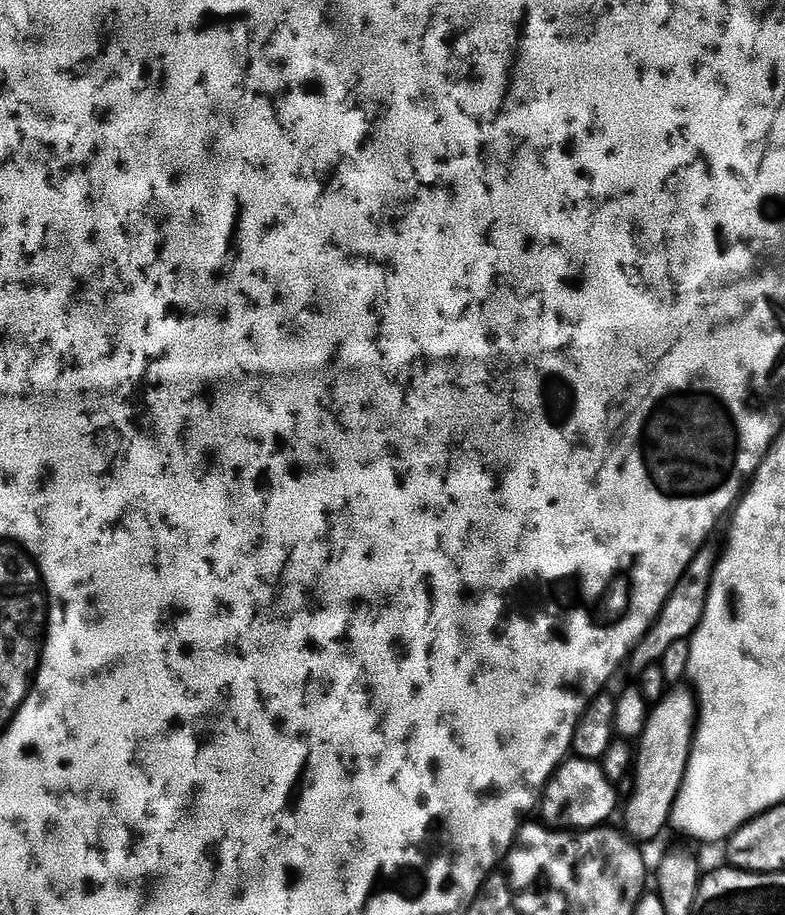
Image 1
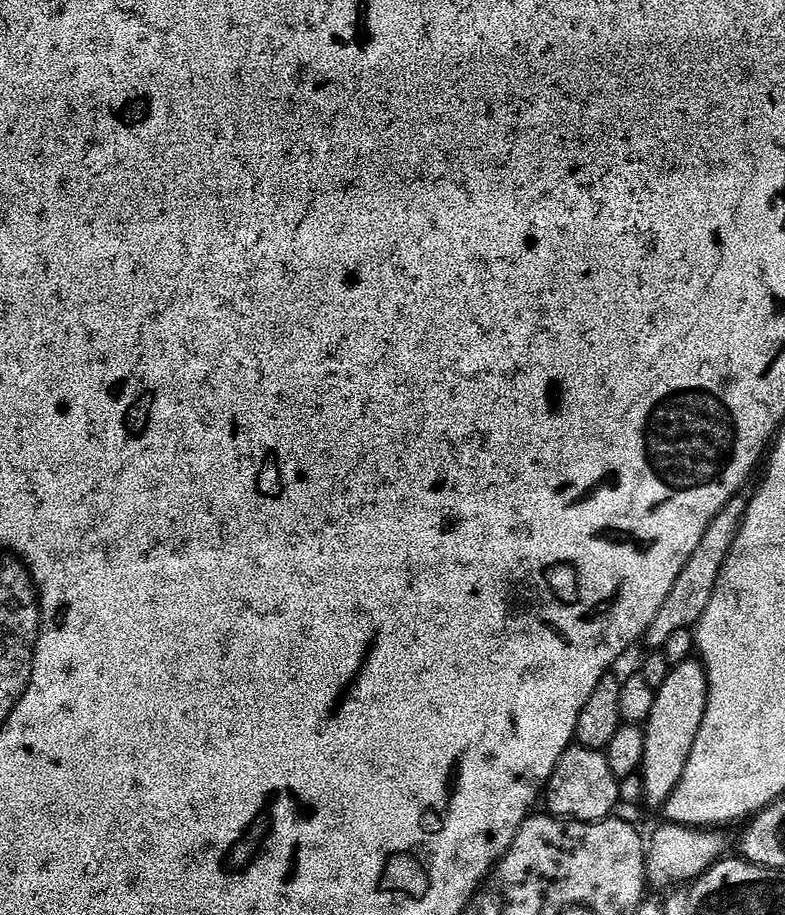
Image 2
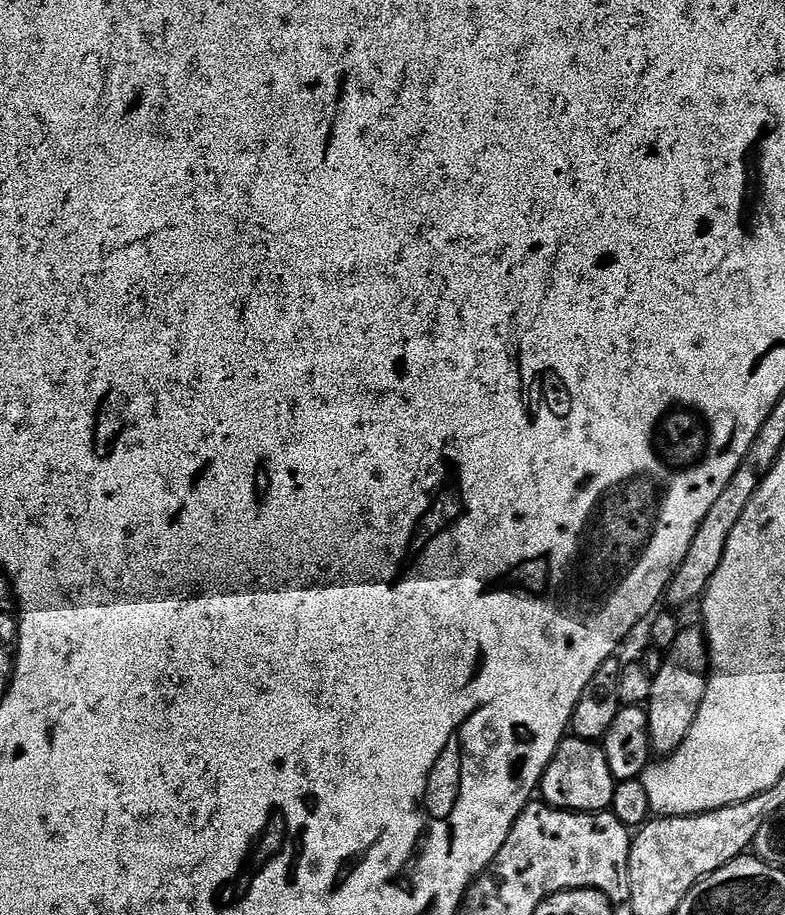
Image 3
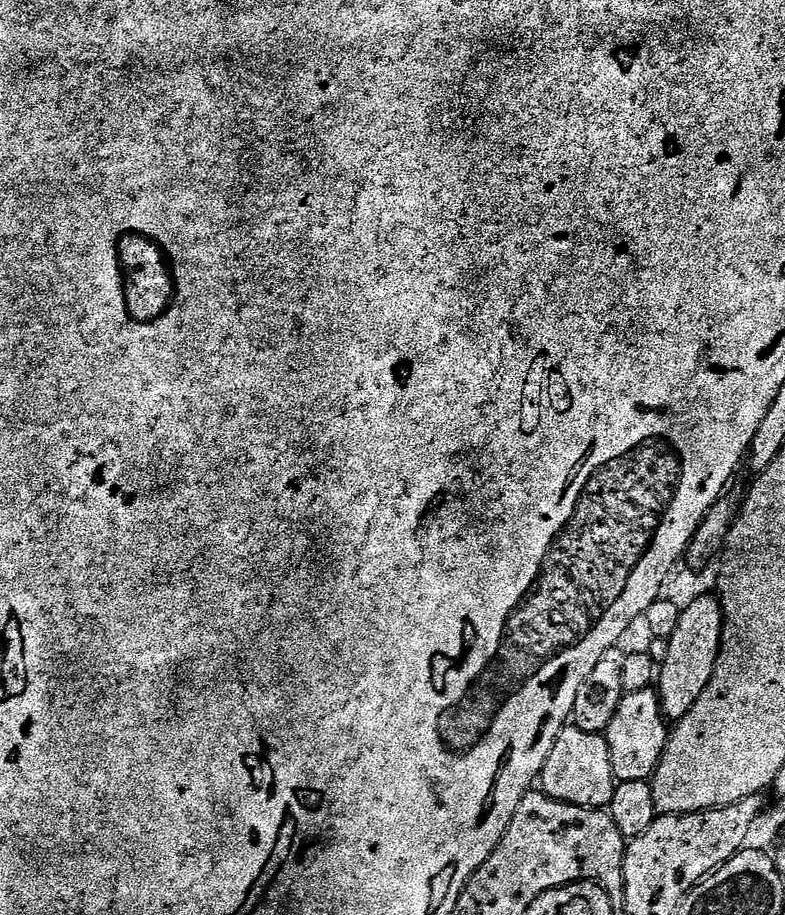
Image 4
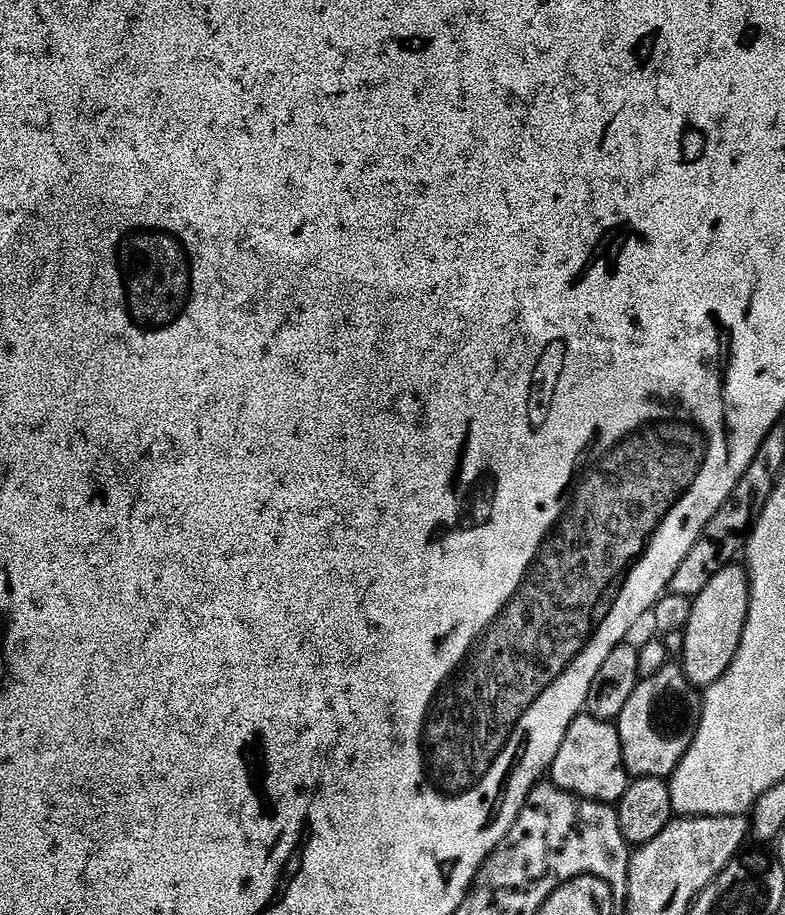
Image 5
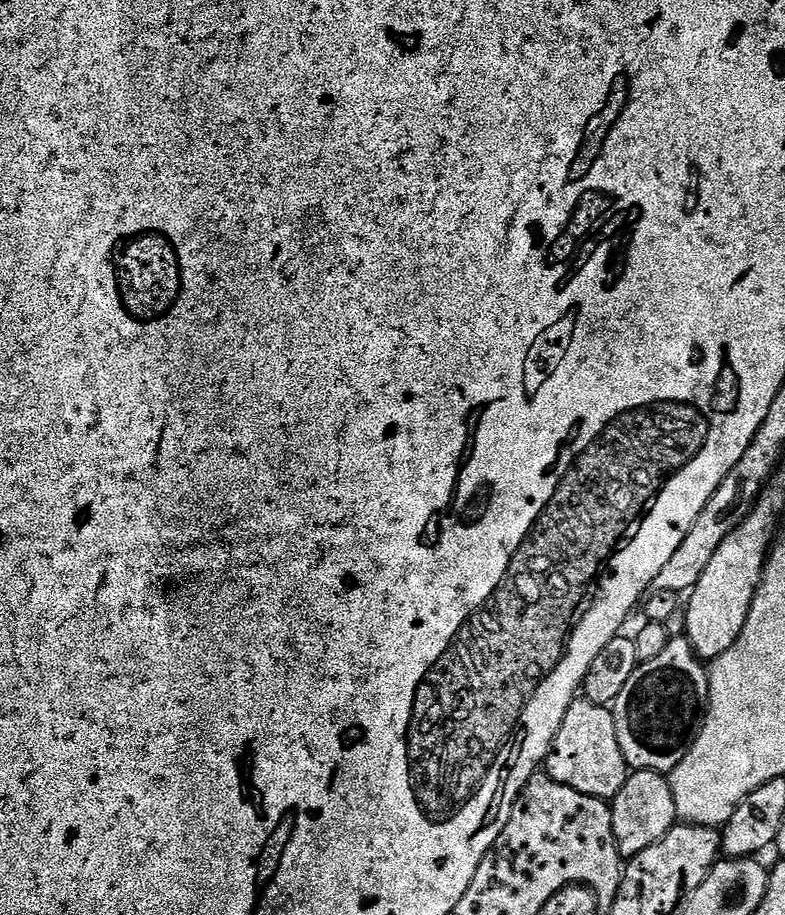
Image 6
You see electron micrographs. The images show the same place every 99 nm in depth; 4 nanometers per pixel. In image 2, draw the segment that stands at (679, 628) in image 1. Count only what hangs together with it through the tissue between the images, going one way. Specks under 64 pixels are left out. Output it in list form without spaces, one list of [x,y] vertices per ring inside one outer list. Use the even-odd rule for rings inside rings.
[[[740,494],[733,496],[728,501],[728,505],[713,518],[710,526],[706,526],[706,534],[702,534],[702,542],[698,542],[698,550],[694,550],[694,554],[690,554],[690,562],[686,562],[686,566],[682,566],[682,574],[678,574],[666,602],[662,602],[662,606],[658,610],[657,625],[668,624],[667,626],[672,628],[692,628],[699,624],[702,614],[710,602],[710,594],[714,590],[718,574],[724,565],[724,559],[732,549],[736,532],[744,520],[746,500],[745,497],[742,497],[743,495]]]

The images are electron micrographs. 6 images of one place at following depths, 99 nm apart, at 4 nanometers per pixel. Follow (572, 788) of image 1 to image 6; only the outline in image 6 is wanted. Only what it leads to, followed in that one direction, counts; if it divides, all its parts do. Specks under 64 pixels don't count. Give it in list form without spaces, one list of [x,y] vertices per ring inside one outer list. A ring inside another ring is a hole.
[[[583,698],[572,701],[570,710],[552,744],[546,761],[547,775],[587,796],[611,801],[628,781],[630,769],[618,746],[616,717],[611,707],[595,704]]]

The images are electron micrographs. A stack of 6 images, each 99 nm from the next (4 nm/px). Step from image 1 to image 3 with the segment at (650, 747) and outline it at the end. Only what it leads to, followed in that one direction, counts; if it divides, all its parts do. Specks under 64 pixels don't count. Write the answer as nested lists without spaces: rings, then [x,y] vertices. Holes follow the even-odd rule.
[[[681,627],[678,638],[674,638],[674,646],[666,649],[662,670],[652,677],[646,711],[653,753],[661,752],[661,757],[667,758],[678,750],[678,746],[682,746],[690,734],[690,726],[694,726],[694,718],[698,718],[702,698],[706,698],[709,671],[708,642],[703,631],[699,627]]]

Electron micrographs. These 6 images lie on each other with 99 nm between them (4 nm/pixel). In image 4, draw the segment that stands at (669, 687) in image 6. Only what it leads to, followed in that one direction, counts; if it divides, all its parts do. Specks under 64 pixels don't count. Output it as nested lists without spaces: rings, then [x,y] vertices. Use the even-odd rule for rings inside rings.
[[[655,687],[624,695],[606,733],[617,781],[651,781],[660,759],[664,757],[669,737],[670,724],[666,719],[665,706],[661,704],[661,693]]]

